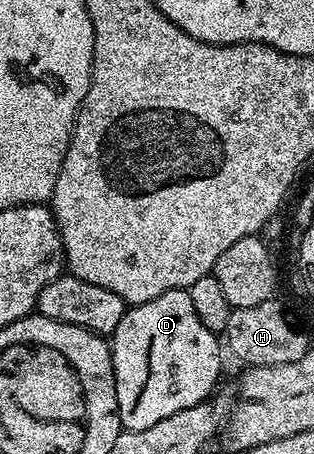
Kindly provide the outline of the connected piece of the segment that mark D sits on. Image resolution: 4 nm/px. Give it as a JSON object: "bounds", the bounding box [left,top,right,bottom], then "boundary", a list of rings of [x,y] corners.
{"bounds":[110,289,222,430],"boundary":[[[185,289],[166,290],[166,294],[150,298],[150,302],[131,305],[110,337],[121,429],[146,430],[162,422],[162,418],[178,414],[178,410],[205,403],[220,380],[222,344],[216,340],[219,340],[217,333],[202,326],[194,302],[190,302],[190,294]]]}

